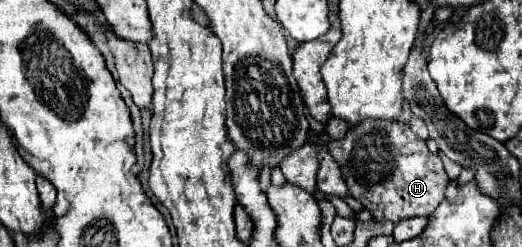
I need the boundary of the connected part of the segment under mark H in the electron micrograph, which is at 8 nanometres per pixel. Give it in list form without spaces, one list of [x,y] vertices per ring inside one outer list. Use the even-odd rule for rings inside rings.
[[[366,119],[364,123],[352,127],[342,141],[330,141],[330,153],[334,161],[342,169],[344,183],[348,187],[348,193],[358,199],[378,221],[394,221],[406,217],[428,217],[444,199],[444,189],[448,185],[448,175],[444,171],[444,165],[438,155],[430,153],[426,143],[410,129],[408,123],[402,121],[388,121],[388,119]]]

